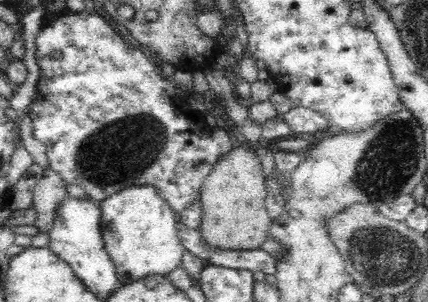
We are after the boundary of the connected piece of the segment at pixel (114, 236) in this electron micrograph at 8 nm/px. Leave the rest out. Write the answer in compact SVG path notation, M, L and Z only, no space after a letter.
M132 185L110 195L100 204L104 250L116 266L120 283L130 284L168 275L181 265L185 248L177 235L178 213L160 197L159 191L151 185Z

